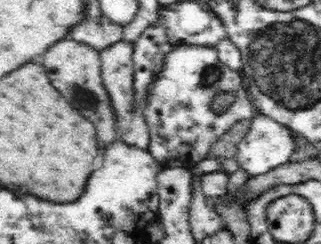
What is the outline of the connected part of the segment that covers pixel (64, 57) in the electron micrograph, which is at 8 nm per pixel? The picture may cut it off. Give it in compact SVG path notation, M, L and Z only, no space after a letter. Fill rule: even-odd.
M64 38L44 52L42 62L48 70L52 84L64 94L64 98L72 102L73 107L82 110L82 114L95 126L96 142L98 142L100 151L103 152L110 144L120 141L122 135L118 131L116 111L112 107L110 93L106 91L104 81L102 81L100 50L90 43Z

